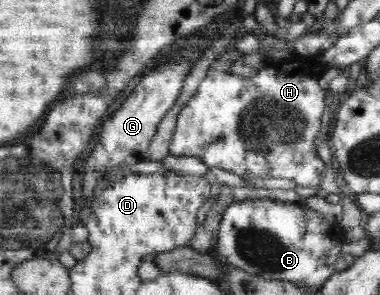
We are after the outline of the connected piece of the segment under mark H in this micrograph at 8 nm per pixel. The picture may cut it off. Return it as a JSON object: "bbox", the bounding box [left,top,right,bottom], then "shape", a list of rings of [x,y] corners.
{"bbox":[170,48,326,189],"shape":[[[230,48],[219,55],[208,68],[198,91],[178,113],[174,134],[171,136],[170,155],[195,156],[209,167],[216,166],[240,177],[288,178],[298,186],[319,189],[326,166],[316,151],[314,140],[322,130],[326,96],[320,87],[318,76],[326,64],[322,64],[321,57],[308,60],[304,55],[295,54],[293,58],[282,60],[277,65],[268,64],[255,75],[242,79],[230,73],[230,64],[240,58],[244,58],[244,53]]]}

